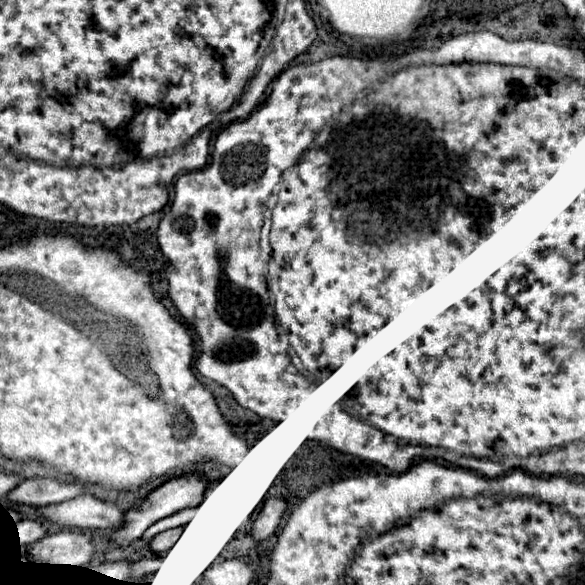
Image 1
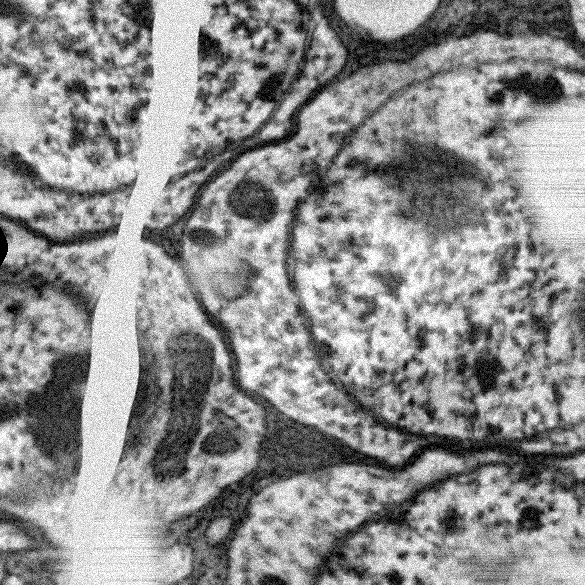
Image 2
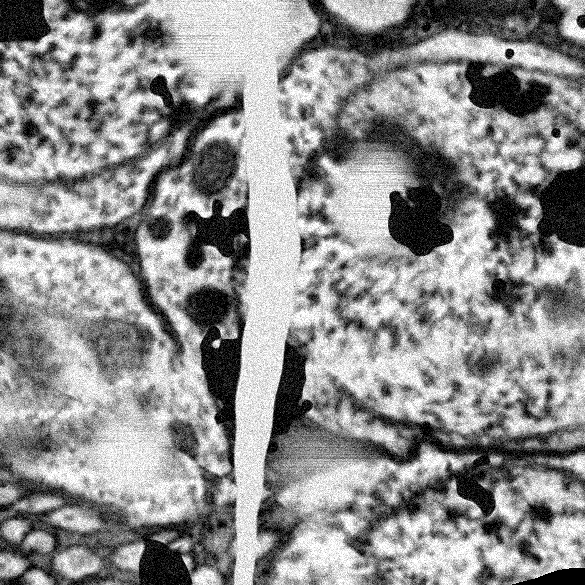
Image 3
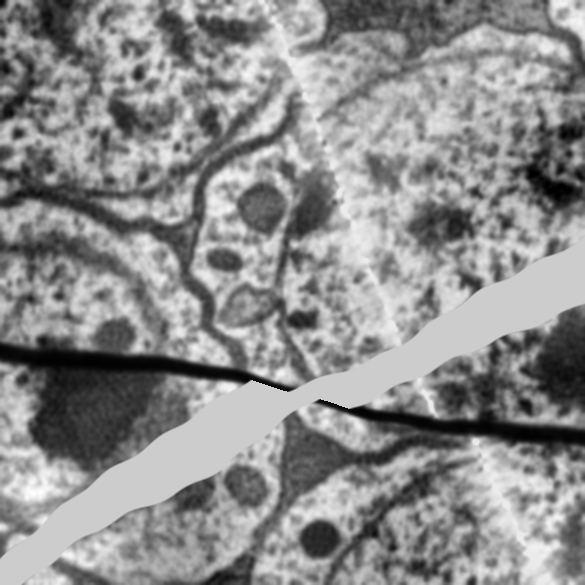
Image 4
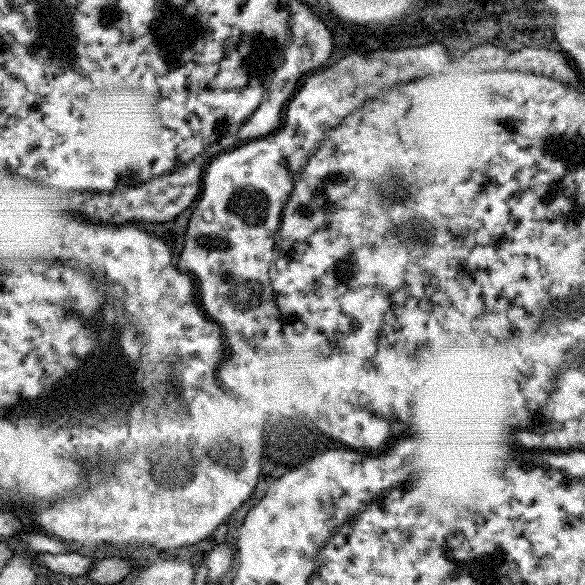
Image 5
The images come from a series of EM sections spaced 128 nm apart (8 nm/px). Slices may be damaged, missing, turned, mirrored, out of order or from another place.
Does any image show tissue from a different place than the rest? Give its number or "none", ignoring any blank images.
none

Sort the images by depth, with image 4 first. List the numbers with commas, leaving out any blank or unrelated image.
4, 5, 2, 3, 1

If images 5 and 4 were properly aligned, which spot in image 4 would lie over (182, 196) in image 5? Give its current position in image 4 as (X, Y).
(183, 206)

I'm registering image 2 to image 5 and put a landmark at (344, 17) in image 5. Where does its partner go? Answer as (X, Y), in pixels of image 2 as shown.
(361, 25)

